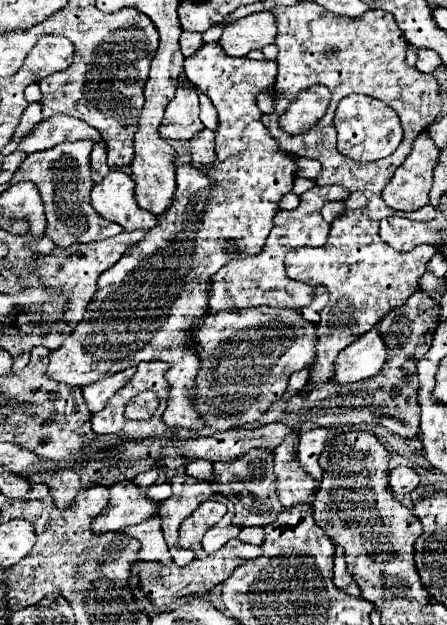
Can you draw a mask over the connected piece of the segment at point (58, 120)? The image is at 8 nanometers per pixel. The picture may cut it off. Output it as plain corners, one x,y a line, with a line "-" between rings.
54,115
52,119
40,121
40,125
36,125
36,129
20,141
18,149
26,153
36,153
36,151
52,149
54,145
66,143
66,141
82,141
82,139
88,139
94,143
104,141
98,129
86,125
84,121
78,121
70,115

